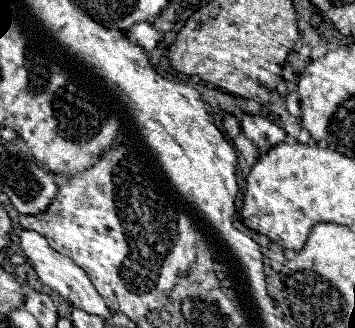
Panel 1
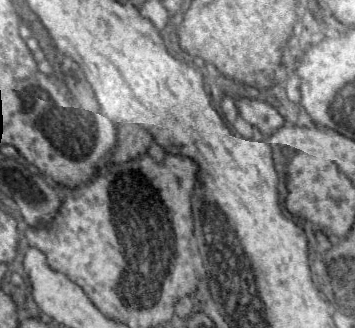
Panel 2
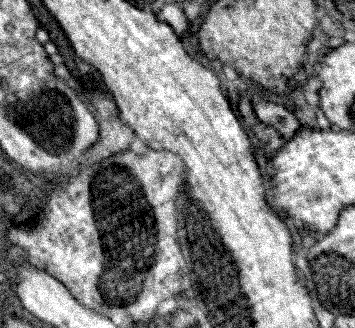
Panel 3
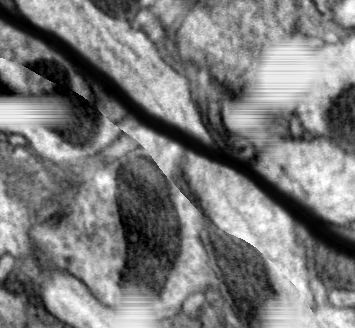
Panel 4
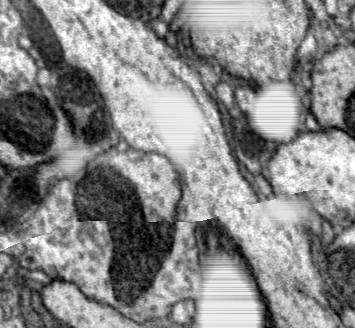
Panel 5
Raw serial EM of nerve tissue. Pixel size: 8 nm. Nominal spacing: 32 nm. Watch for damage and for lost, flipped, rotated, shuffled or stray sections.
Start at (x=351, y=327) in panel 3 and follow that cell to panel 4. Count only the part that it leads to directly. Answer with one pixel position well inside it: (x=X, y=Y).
(x=343, y=299)

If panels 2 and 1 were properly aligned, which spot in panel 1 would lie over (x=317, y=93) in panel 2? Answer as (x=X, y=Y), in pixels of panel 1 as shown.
(x=319, y=108)

